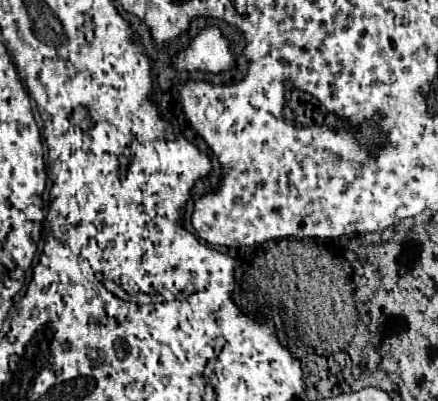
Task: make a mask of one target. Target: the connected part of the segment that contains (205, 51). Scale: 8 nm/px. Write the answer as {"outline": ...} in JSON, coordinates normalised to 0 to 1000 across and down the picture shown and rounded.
{"outline":[[[473,67],[445,92],[445,107],[400,142],[400,157],[418,177],[500,182],[532,167],[532,137],[523,102],[505,87],[505,77]]]}

